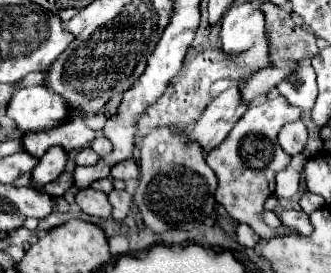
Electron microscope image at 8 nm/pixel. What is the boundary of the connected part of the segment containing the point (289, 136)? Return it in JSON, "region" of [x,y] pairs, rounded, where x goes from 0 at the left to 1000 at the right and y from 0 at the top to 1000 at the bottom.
{"region":[[[885,443],[885,451],[867,451],[849,487],[843,487],[843,531],[855,538],[855,553],[867,568],[903,568],[915,553],[927,524],[927,473],[915,458],[915,443]]]}

